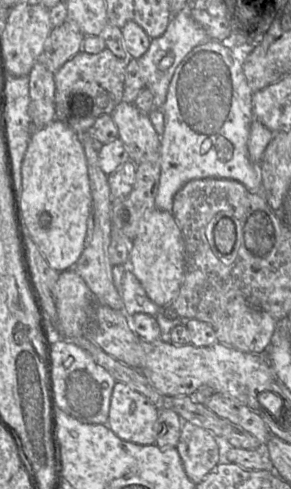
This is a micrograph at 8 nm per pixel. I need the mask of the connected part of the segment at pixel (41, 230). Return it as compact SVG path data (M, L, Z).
M57 119L33 131L21 170L24 227L51 268L58 272L73 269L85 248L91 211L87 161L78 134Z

